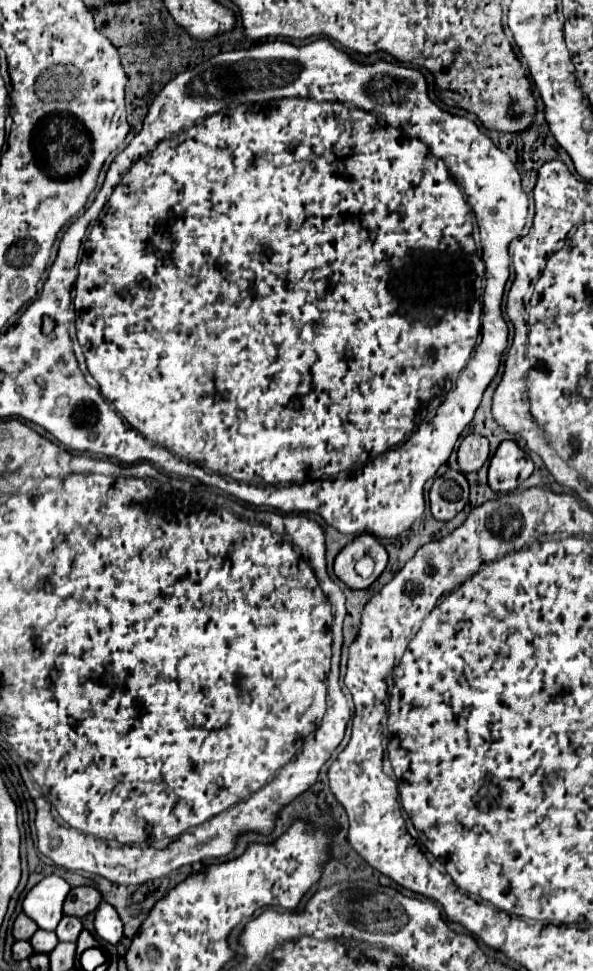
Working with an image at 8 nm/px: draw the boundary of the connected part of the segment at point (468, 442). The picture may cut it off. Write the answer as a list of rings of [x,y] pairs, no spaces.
[[[468,434],[458,448],[458,466],[462,472],[476,472],[488,458],[488,440],[482,434]]]

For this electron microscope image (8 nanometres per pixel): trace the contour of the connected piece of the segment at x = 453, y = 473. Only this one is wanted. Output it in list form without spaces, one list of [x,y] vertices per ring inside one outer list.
[[[448,470],[430,488],[430,508],[436,520],[452,520],[468,502],[468,482],[458,470]]]

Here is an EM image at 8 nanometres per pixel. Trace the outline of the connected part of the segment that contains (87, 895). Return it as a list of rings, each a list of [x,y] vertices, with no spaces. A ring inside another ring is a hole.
[[[78,886],[78,888],[72,888],[66,902],[64,902],[64,914],[68,916],[76,916],[76,918],[82,918],[90,912],[94,912],[102,902],[102,896],[96,888],[92,886]]]

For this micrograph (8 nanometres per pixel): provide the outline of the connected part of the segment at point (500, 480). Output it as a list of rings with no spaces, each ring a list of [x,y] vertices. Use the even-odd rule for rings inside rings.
[[[504,440],[496,448],[490,468],[488,468],[488,484],[494,492],[504,494],[520,486],[534,470],[532,460],[526,452],[516,444],[516,440]]]

